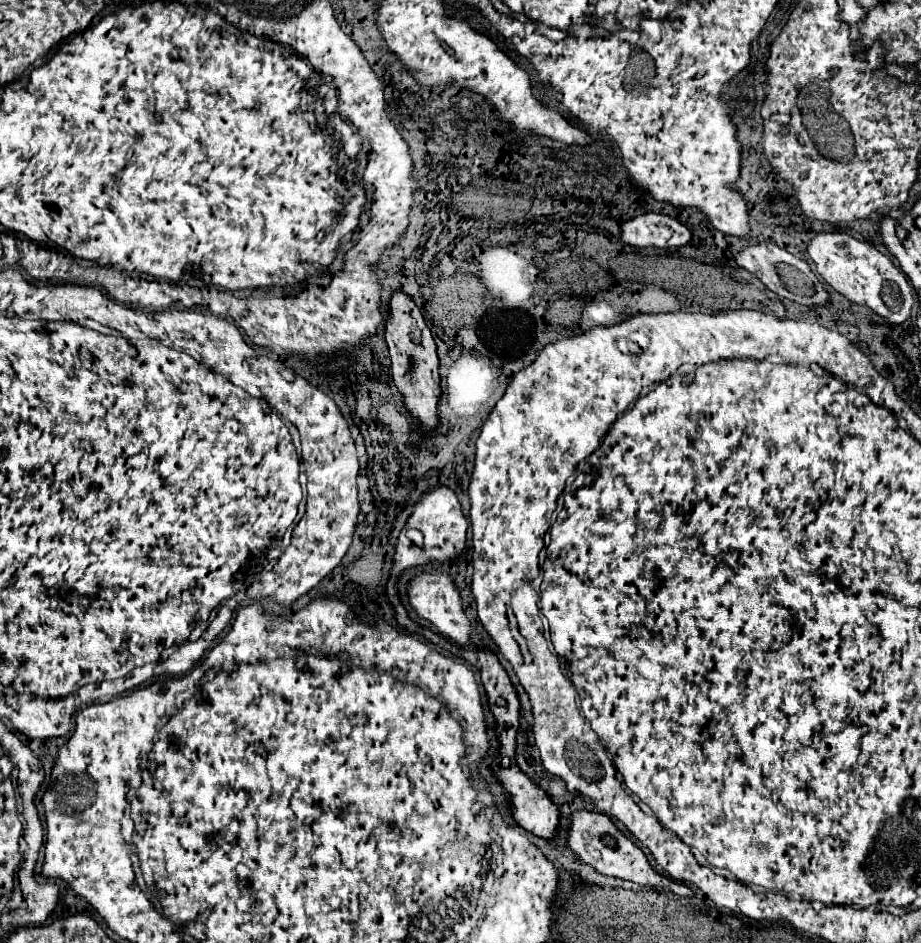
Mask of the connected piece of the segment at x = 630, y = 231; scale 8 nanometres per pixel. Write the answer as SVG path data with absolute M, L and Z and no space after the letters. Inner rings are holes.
M643 213L621 227L621 239L633 247L683 247L691 241L691 231L677 219L661 213Z

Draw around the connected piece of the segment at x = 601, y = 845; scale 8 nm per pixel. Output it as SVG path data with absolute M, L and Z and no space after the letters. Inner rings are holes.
M577 811L573 813L571 819L571 829L569 829L569 847L585 861L589 863L597 873L601 875L611 875L611 877L619 877L637 885L647 885L647 887L659 887L659 889L669 889L675 895L683 895L689 897L693 895L693 891L677 881L669 881L665 875L659 875L647 861L645 853L629 839L625 837L613 823L609 817L601 815L601 813L589 813L589 811Z

